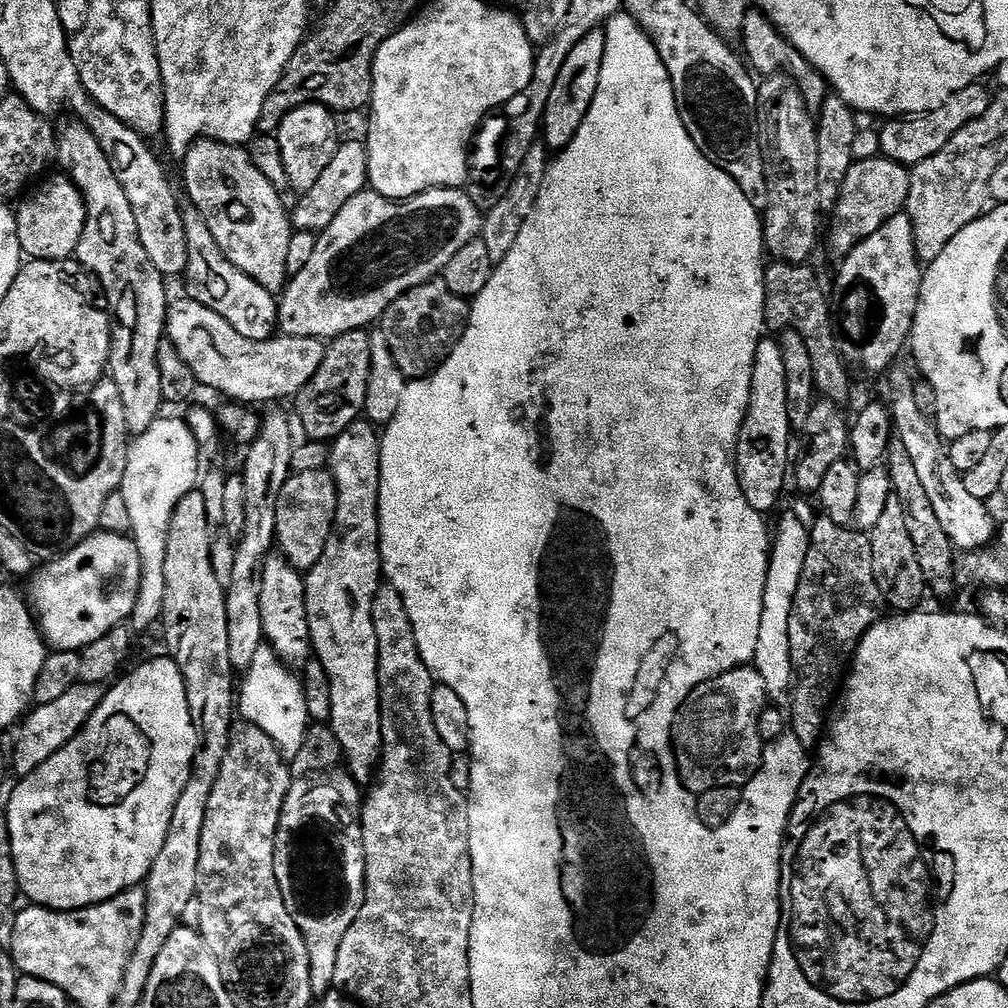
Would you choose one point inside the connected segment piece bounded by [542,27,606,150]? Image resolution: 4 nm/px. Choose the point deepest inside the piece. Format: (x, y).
(573, 94)

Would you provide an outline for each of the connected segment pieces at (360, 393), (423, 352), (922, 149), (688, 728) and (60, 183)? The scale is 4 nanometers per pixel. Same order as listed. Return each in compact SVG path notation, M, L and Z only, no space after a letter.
M367 331L337 336L324 349L322 366L295 397L296 412L309 441L331 442L361 419L368 403L368 379L372 376L372 341Z
M440 278L414 286L399 296L378 321L388 355L396 363L396 372L409 381L423 380L432 375L452 353L452 347L463 334L468 310L465 297L455 296Z
M977 82L966 86L966 90L958 90L941 108L935 108L933 112L926 112L923 116L898 116L883 121L879 125L880 151L883 159L893 160L905 166L921 164L926 158L938 154L962 126L966 126L972 120L982 118L986 110L992 104L994 96L983 88L983 83Z
M754 666L723 672L691 692L672 723L672 751L676 754L676 769L686 791L699 794L715 788L736 788L752 779L764 761L766 742L760 736L760 716L768 703L766 682L762 682L762 674Z
M57 174L53 180L45 179L40 189L25 202L21 208L15 209L16 214L16 233L20 243L21 253L25 257L34 260L66 260L76 255L76 247L82 238L82 230L86 226L86 206L84 199L75 184L63 174Z

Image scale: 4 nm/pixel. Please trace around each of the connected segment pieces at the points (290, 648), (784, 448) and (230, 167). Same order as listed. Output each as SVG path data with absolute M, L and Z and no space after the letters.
M269 554L264 560L260 585L262 586L260 605L262 606L264 640L278 653L285 664L289 666L305 665L313 655L313 651L310 626L306 618L304 576L286 557Z
M761 339L754 354L750 402L742 422L740 440L736 444L736 473L740 476L742 494L754 510L768 514L780 500L784 475L789 475L788 439L794 436L786 414L786 365L782 362L779 339Z
M215 142L204 146L208 148L200 147L193 146L182 160L187 199L200 211L206 226L210 226L210 234L214 234L214 242L218 242L225 258L238 270L254 278L254 282L261 284L266 291L279 293L290 279L286 270L286 253L290 250L290 238L294 229L289 209L281 202L274 186L266 182L266 177L258 170L258 166L254 166L243 147Z

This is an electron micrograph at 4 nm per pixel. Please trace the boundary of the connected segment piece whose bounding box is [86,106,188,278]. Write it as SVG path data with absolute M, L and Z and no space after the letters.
M99 106L89 107L86 123L100 139L114 174L120 178L122 190L126 190L126 198L130 198L130 210L134 210L134 222L150 262L154 262L165 278L183 277L188 270L188 247L184 216L180 212L181 201L176 200L176 192L159 158L148 149L149 141Z

